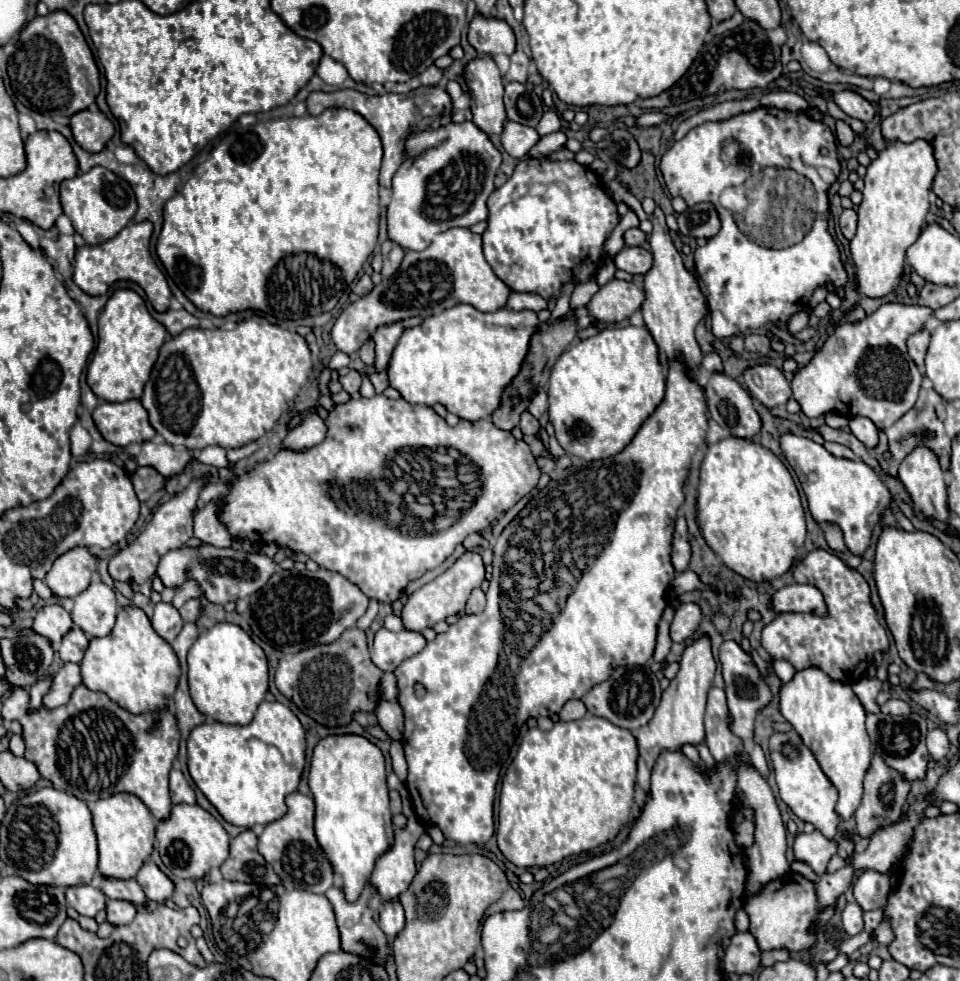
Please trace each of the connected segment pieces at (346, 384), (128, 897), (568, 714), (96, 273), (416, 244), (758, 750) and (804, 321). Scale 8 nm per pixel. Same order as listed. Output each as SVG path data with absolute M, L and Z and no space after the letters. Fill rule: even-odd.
M350 369L350 371L346 371L344 375L340 375L338 381L340 381L342 389L352 395L352 393L356 393L356 391L360 389L360 385L362 385L362 375L360 375L356 369Z
M100 877L100 889L104 891L104 895L108 899L122 899L122 901L130 901L134 907L146 907L146 895L140 889L140 885L136 883L136 879L132 881L108 881L104 877Z
M568 701L562 707L562 711L558 713L560 721L576 721L576 719L582 719L586 715L588 715L588 711L584 709L584 703L582 701Z
M142 221L142 223L130 223L124 227L114 239L90 247L84 245L76 249L76 259L74 259L74 283L86 293L86 295L106 295L108 289L118 283L118 281L132 281L140 285L150 301L150 305L158 311L164 313L170 307L170 287L166 283L166 277L150 257L150 235L152 235L152 223Z
M472 121L458 125L448 123L446 127L410 135L406 149L408 161L404 161L394 175L392 201L388 205L388 239L392 243L406 251L424 251L438 233L486 221L486 199L494 191L494 177L502 163L502 155L482 129ZM444 135L444 143L426 149L430 137Z
M756 743L756 745L754 745L754 751L750 751L750 761L752 761L754 769L756 769L764 779L768 779L770 769L768 769L766 755L764 755L764 751L762 751L762 745L760 745L760 743Z
M802 309L802 311L798 311L798 313L794 313L788 321L786 321L786 329L788 329L788 333L798 333L798 331L802 331L806 325L808 325L808 309Z

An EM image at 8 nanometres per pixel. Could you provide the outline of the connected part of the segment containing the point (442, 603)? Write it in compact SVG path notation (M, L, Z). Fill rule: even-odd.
M466 551L450 569L446 569L442 575L438 575L434 581L422 585L418 591L414 591L404 609L402 609L402 623L404 629L410 631L424 631L426 627L434 627L438 621L456 615L458 611L464 609L470 593L474 587L480 587L480 583L484 581L484 563L480 559L478 553L474 551Z

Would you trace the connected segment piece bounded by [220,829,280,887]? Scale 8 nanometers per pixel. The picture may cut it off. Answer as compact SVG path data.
M250 829L232 839L230 857L220 867L224 879L256 883L256 885L266 885L266 887L280 883L280 877L258 853L256 843L258 843L258 837Z

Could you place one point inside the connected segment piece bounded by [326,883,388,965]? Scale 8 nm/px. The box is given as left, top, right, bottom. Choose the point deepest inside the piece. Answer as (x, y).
(360, 933)

